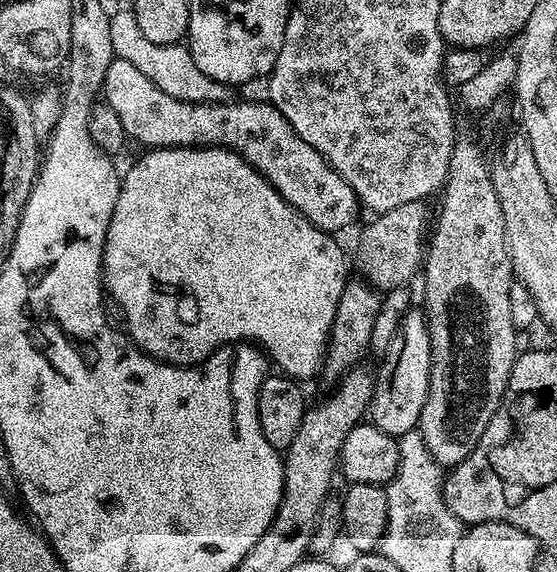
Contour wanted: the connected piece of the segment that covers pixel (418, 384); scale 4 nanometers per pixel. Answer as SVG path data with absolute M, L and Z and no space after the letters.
M411 309L401 319L399 329L382 359L385 360L381 363L381 372L378 370L375 375L367 419L383 433L400 437L420 424L427 389L431 385L431 337L424 310Z

